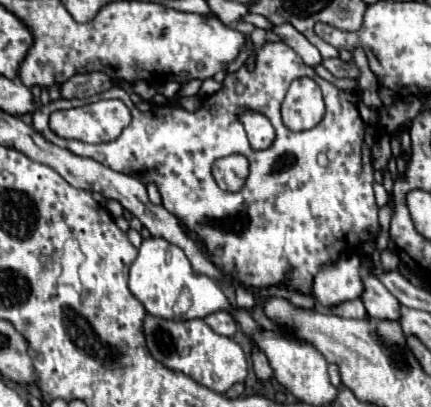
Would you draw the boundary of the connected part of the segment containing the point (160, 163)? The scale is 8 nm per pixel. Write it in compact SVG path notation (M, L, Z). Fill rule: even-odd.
M266 42L256 54L256 68L250 72L246 70L246 66L242 66L238 72L228 74L224 78L222 90L212 96L206 96L196 112L188 112L182 106L158 106L150 112L140 112L130 100L126 90L122 90L120 86L112 86L110 90L90 98L82 98L82 100L60 98L56 102L38 106L32 118L34 118L34 128L40 134L44 134L44 138L50 138L50 142L58 146L66 146L68 150L74 150L74 154L94 158L116 172L136 176L142 184L150 184L150 182L156 184L162 194L164 208L172 212L178 220L182 220L190 230L194 230L202 238L202 242L206 242L208 258L224 274L230 274L232 278L244 282L246 286L270 288L276 284L286 284L286 288L290 290L302 292L304 296L312 296L312 282L320 266L334 264L342 256L342 252L352 250L352 240L374 242L382 230L378 222L378 204L372 188L374 168L372 164L368 164L368 154L370 154L368 150L374 146L374 140L372 136L368 136L368 124L360 114L360 106L364 104L358 94L344 92L344 90L340 92L340 88L322 80L306 64L302 70L302 58L284 42ZM302 76L312 78L320 86L324 94L326 114L324 114L324 124L318 124L312 130L292 132L282 124L280 102L284 100L288 86ZM102 98L120 98L122 102L126 102L126 106L132 112L132 122L124 128L124 132L114 142L92 146L76 140L64 140L50 130L48 118L52 112L76 108ZM244 110L254 110L268 116L268 120L276 128L276 140L268 150L254 152L250 148L246 130L240 122L240 114ZM228 154L244 154L250 160L250 176L244 188L236 194L220 190L212 178L212 164L216 162L216 158L224 158Z

